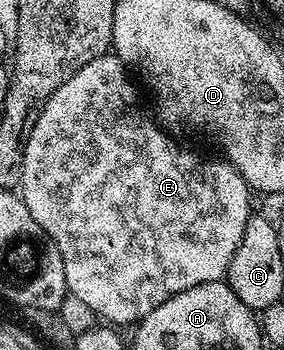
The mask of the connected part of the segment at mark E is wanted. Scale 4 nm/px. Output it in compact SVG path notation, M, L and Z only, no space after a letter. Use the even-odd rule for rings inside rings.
M113 53L95 57L95 61L87 61L83 69L67 77L67 81L63 81L63 85L59 85L59 89L51 93L51 97L43 105L27 137L19 184L21 200L27 205L31 217L49 234L51 241L55 241L63 257L63 269L67 273L69 294L79 297L79 301L83 301L83 305L87 305L87 309L91 309L98 320L109 325L121 325L117 323L136 325L155 309L159 309L163 301L179 293L187 289L195 289L195 285L222 282L228 276L231 257L235 257L235 249L239 249L239 241L243 241L243 229L247 229L247 221L251 214L249 208L251 189L247 181L243 181L240 173L224 158L208 159L207 156L200 155L189 147L180 147L173 140L176 138L150 112L149 116L141 108L141 103L137 100L138 84L135 79L133 84L132 78L134 79L134 76L130 68Z

